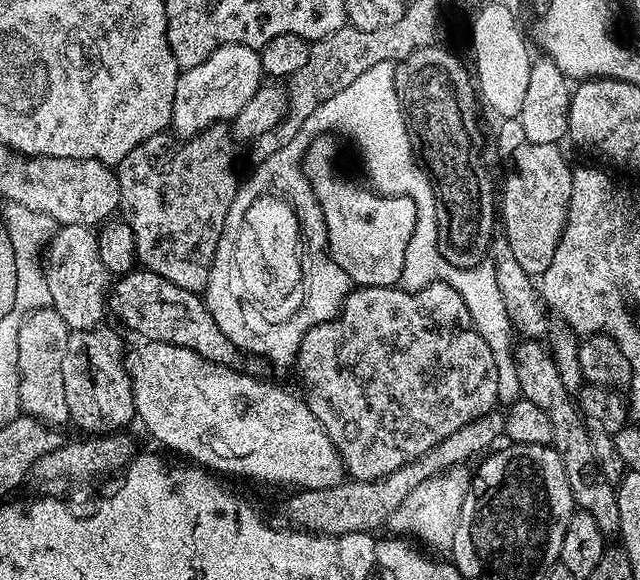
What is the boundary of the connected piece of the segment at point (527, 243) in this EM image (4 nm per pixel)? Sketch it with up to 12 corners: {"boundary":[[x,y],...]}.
{"boundary":[[524,142],[500,194],[520,268],[541,276],[566,227],[571,163]]}

